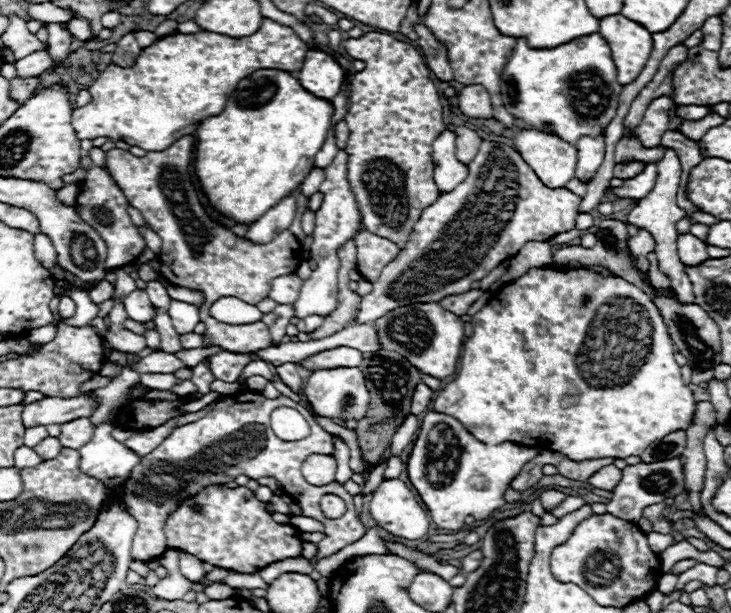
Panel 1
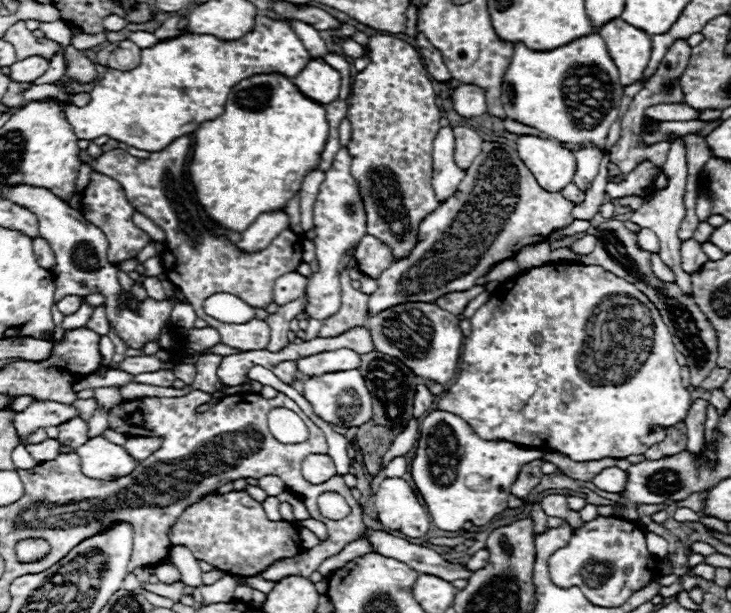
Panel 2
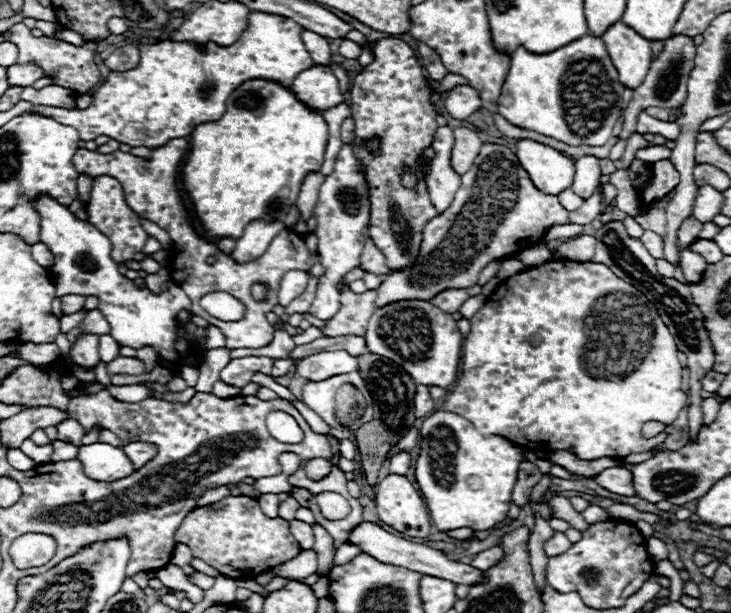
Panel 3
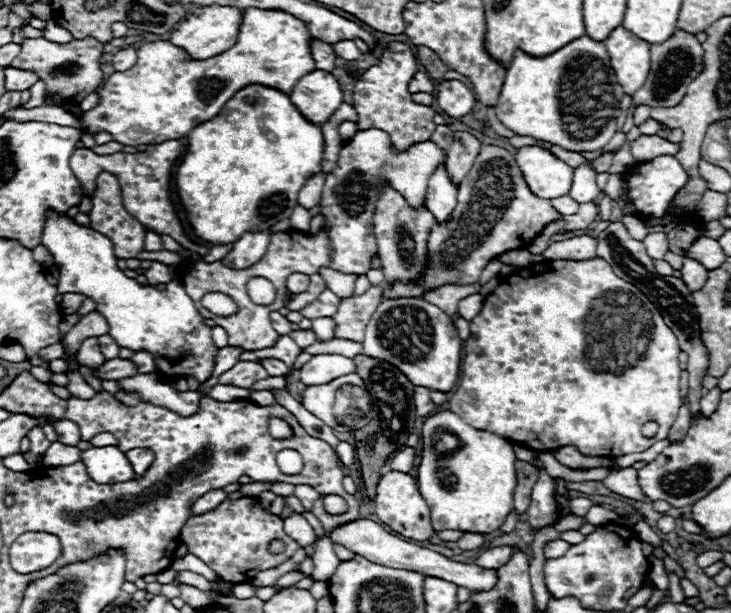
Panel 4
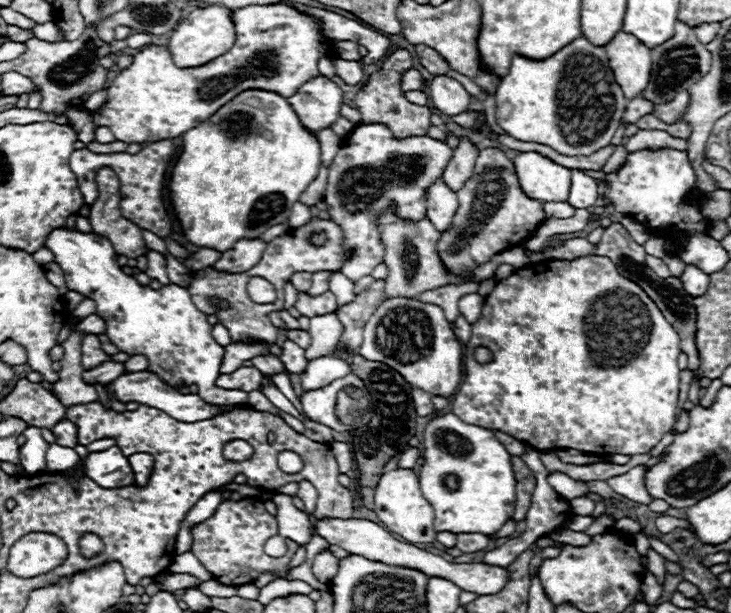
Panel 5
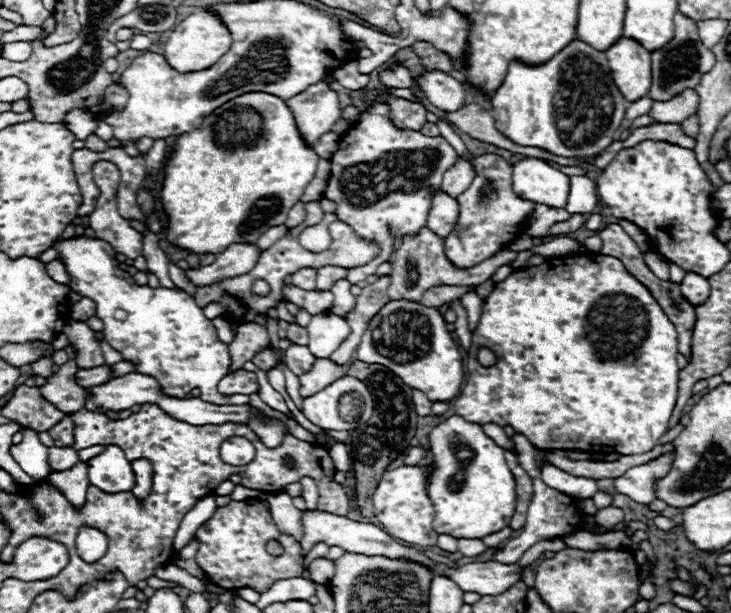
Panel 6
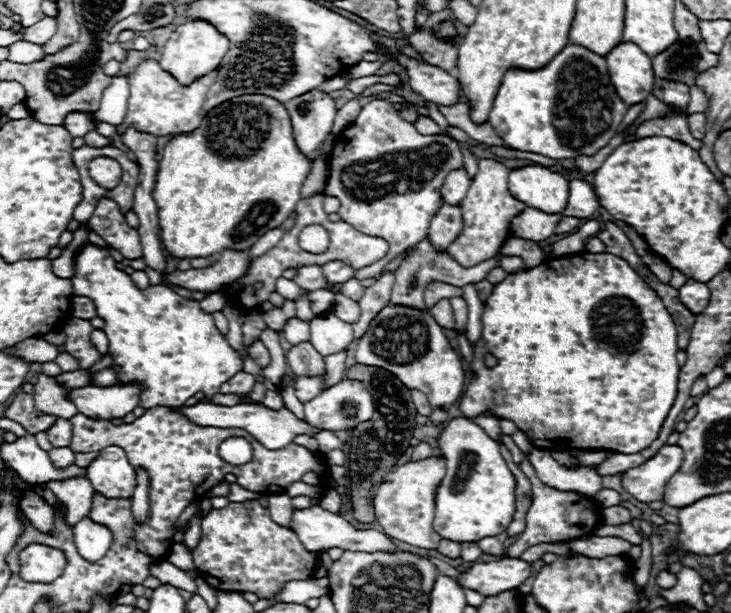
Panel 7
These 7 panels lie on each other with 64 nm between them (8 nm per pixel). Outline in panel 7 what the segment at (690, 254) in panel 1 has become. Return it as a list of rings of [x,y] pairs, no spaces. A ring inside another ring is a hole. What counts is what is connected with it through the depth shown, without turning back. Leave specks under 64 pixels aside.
[[[688,278],[686,284],[680,288],[680,298],[682,302],[686,302],[686,306],[690,306],[690,310],[694,310],[694,314],[698,314],[708,304],[708,298],[710,298],[708,284]]]

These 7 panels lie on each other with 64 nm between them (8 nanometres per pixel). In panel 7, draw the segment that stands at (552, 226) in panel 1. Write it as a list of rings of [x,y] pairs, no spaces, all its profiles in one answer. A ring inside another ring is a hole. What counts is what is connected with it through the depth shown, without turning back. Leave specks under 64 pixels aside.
[[[492,158],[478,160],[478,172],[472,180],[472,186],[468,194],[464,196],[460,208],[462,208],[462,232],[460,236],[450,244],[448,254],[454,258],[460,266],[476,266],[500,252],[500,246],[510,238],[510,222],[516,218],[526,204],[516,200],[508,190],[508,174],[510,170]]]

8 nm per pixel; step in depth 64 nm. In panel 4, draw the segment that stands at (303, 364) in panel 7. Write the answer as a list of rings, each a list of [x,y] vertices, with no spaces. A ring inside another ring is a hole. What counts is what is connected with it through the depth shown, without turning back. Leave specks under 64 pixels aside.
[[[280,336],[280,338],[276,340],[274,346],[270,346],[270,348],[262,348],[262,350],[246,350],[240,358],[242,358],[242,360],[278,358],[278,360],[286,362],[288,366],[292,366],[298,354],[300,354],[300,348],[296,346],[296,342],[294,342],[290,336]]]

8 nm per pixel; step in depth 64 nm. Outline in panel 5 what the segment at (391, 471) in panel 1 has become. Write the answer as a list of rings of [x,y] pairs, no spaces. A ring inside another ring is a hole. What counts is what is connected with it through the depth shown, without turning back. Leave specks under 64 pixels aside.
[[[408,448],[404,452],[398,454],[398,468],[414,468],[416,460],[420,458],[420,450],[418,448]]]

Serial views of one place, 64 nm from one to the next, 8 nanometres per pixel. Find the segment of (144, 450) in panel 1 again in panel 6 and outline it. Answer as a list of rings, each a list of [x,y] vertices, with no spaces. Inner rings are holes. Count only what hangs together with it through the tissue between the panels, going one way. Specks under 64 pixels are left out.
[[[140,458],[140,460],[132,460],[132,466],[136,474],[136,486],[132,488],[132,492],[138,498],[144,498],[144,494],[150,492],[150,486],[152,486],[152,464],[150,460]]]

